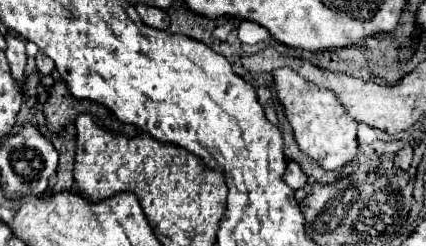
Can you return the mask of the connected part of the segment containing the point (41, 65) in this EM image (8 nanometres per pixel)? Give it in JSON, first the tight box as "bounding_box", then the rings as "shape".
{"bounding_box":[35,52,53,74],"shape":[[[37,52],[37,56],[35,56],[35,60],[37,60],[37,72],[41,72],[41,74],[51,74],[51,70],[53,70],[53,60],[45,54],[45,52]]]}

